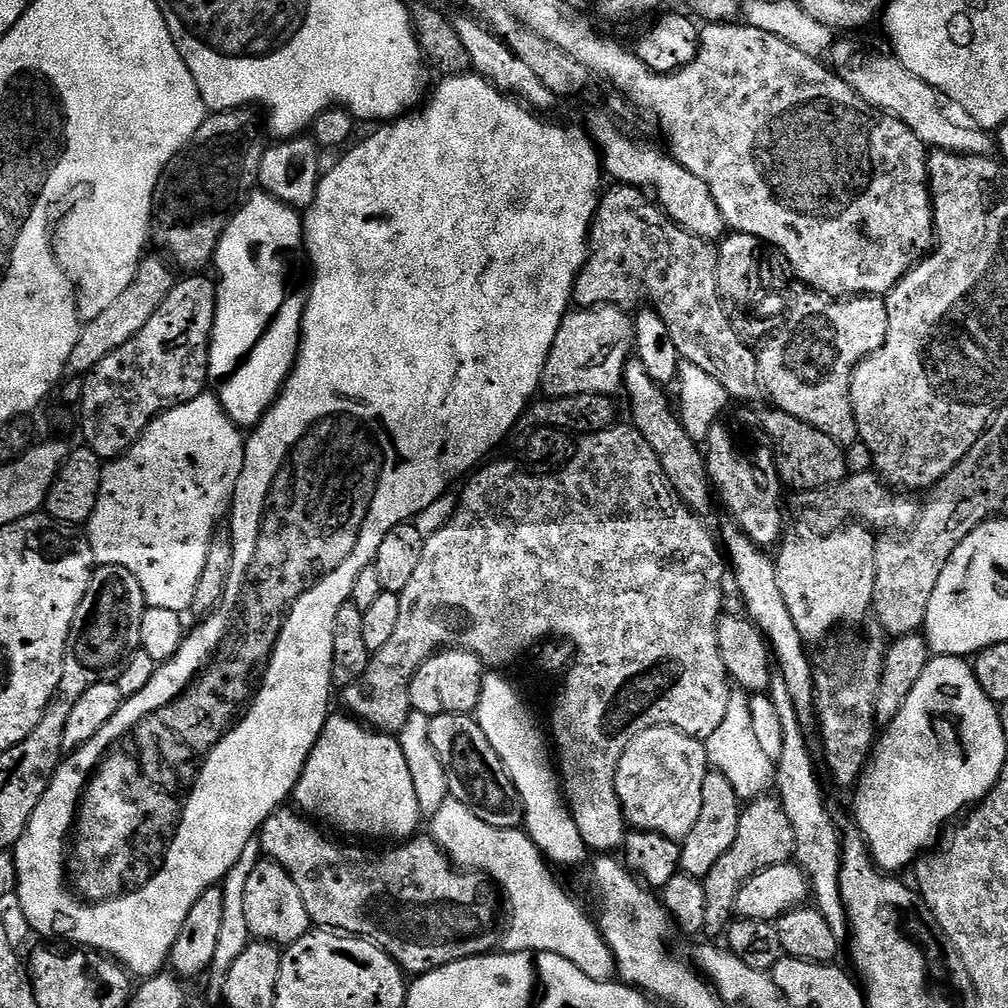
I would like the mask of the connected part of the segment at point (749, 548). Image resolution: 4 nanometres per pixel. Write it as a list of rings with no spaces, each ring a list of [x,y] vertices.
[[[730,522],[725,526],[722,544],[726,549],[727,559],[730,561],[731,571],[732,568],[736,571],[736,584],[740,587],[740,596],[744,599],[745,606],[748,607],[747,615],[764,633],[775,663],[778,665],[779,675],[784,685],[788,687],[793,702],[797,706],[811,705],[814,700],[814,660],[808,657],[808,652],[804,649],[805,636],[794,624],[790,606],[786,604],[786,598],[783,597],[782,586],[776,573],[775,559],[756,544],[744,528],[736,522]]]

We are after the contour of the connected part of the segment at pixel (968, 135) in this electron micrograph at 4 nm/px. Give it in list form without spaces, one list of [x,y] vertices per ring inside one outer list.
[[[840,38],[833,43],[830,64],[836,75],[842,77],[866,102],[889,112],[910,126],[929,149],[972,156],[987,156],[992,152],[993,137],[991,140],[988,137],[991,135],[979,126],[959,124],[958,121],[951,120],[940,105],[940,93],[925,80],[915,76],[909,65],[903,64],[895,55],[883,56],[880,52],[871,52],[860,40],[848,39],[852,38]]]

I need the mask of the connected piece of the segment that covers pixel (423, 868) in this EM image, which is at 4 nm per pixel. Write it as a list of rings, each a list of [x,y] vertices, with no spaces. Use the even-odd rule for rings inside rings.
[[[288,806],[277,808],[270,818],[266,818],[264,827],[260,829],[258,837],[262,844],[263,851],[267,853],[271,859],[283,865],[286,871],[300,883],[300,889],[304,891],[305,896],[308,897],[308,907],[315,910],[315,919],[319,921],[321,925],[338,928],[341,932],[355,932],[365,938],[381,938],[380,936],[384,936],[385,941],[383,940],[383,943],[386,945],[388,951],[391,952],[392,957],[396,959],[397,964],[408,974],[432,972],[434,969],[446,966],[455,960],[465,960],[471,956],[482,956],[491,953],[493,949],[501,943],[502,924],[496,921],[496,892],[492,889],[492,887],[494,887],[493,881],[489,879],[487,875],[481,874],[479,871],[461,870],[452,862],[448,853],[436,843],[431,835],[413,835],[412,839],[389,847],[392,848],[389,852],[384,852],[381,856],[372,857],[367,856],[360,848],[347,848],[344,844],[335,844],[334,841],[327,840],[327,838],[315,828],[317,825],[313,823],[307,815],[301,814],[299,811],[296,812],[291,812]]]

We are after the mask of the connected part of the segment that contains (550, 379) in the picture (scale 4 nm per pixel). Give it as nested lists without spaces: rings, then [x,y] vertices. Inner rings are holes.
[[[600,304],[597,308],[580,308],[579,310],[569,311],[565,316],[562,326],[558,330],[558,334],[554,338],[554,346],[550,350],[550,354],[546,358],[546,366],[544,367],[544,378],[542,381],[542,392],[545,397],[554,396],[573,396],[574,394],[594,394],[602,392],[605,394],[615,393],[615,388],[619,389],[624,383],[624,371],[628,365],[628,361],[634,352],[634,341],[636,338],[636,326],[633,317],[629,315],[623,308],[617,308],[614,304]]]

